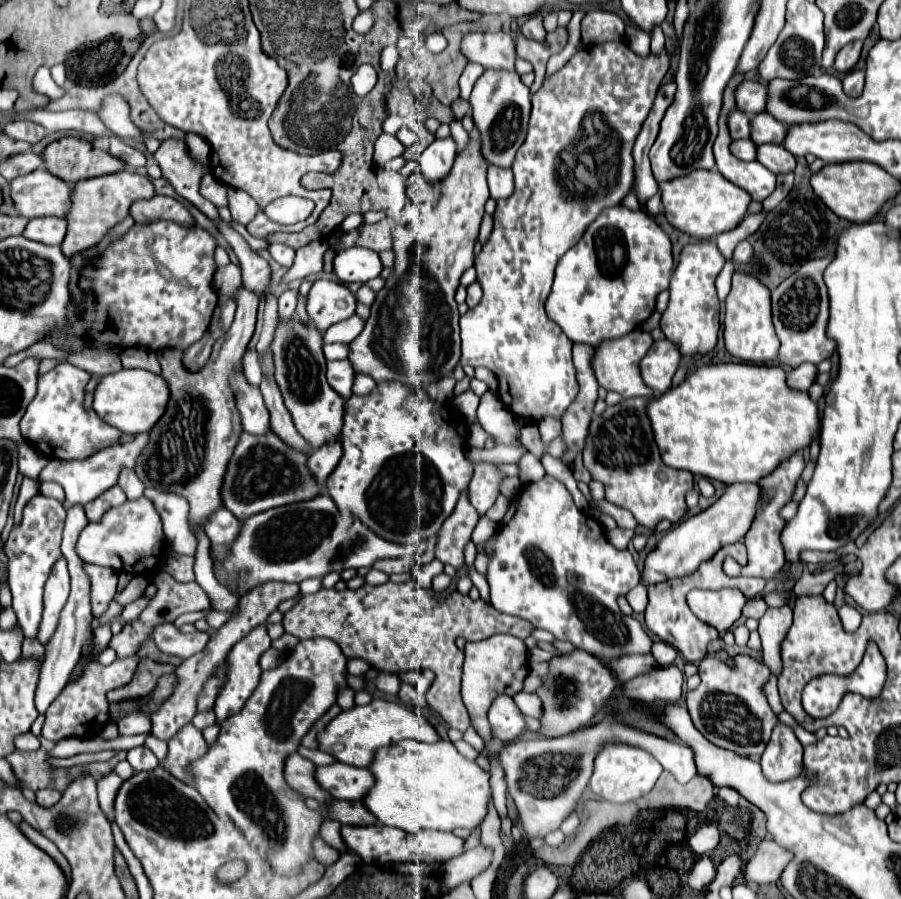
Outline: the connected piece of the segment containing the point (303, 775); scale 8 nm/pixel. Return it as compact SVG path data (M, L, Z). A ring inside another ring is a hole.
M294 752L284 762L284 780L292 790L296 790L308 798L316 798L320 804L326 804L330 800L330 796L314 780L314 768L316 766L310 760L306 760L298 752Z

